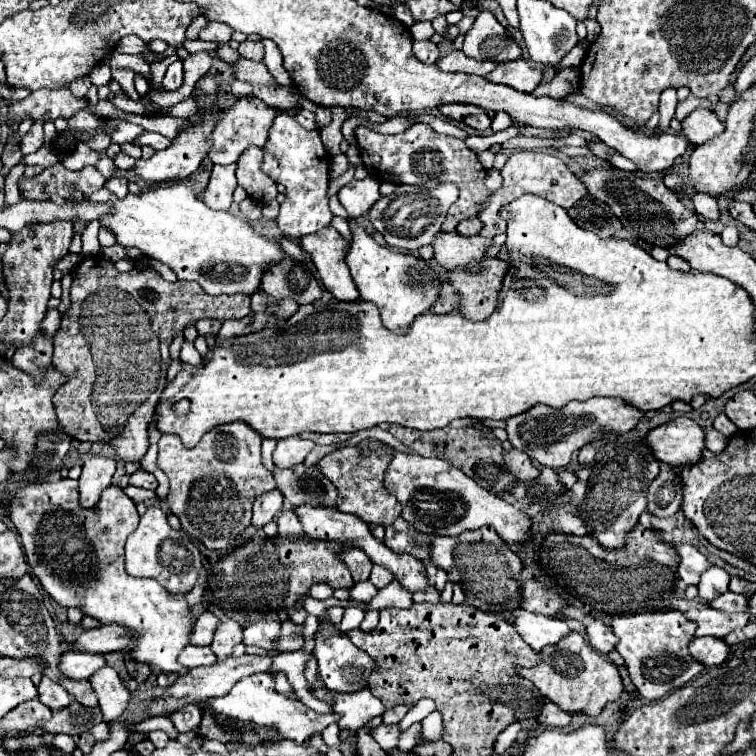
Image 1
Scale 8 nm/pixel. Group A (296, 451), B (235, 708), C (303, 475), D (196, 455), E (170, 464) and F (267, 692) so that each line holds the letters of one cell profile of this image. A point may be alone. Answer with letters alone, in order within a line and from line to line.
A
B F
C
D E

